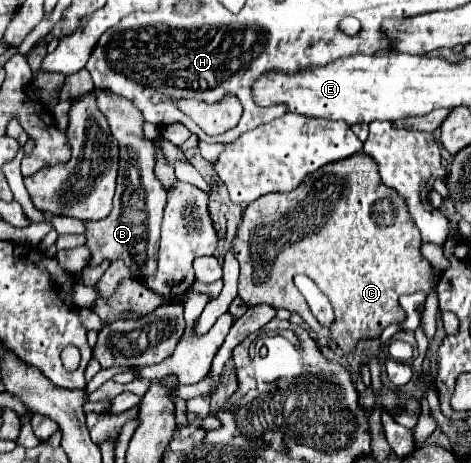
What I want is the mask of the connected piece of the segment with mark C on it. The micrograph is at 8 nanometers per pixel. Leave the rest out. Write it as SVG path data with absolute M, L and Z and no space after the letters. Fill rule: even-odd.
M358 152L352 158L326 164L320 170L308 174L304 182L288 194L264 194L260 200L246 206L242 224L238 226L234 238L234 256L240 262L238 296L246 306L270 304L274 308L298 312L308 324L308 306L294 306L292 294L292 290L296 290L292 278L296 274L306 274L330 298L336 314L336 320L330 326L330 334L326 334L326 328L322 326L312 328L318 334L320 350L328 350L328 344L336 342L342 352L350 354L356 350L356 344L360 340L380 338L382 330L388 324L400 324L406 320L406 312L398 304L398 298L402 294L414 294L416 290L424 294L436 292L436 274L432 264L420 254L420 242L420 232L416 230L416 226L412 226L404 200L380 182L372 158L368 158L364 152ZM386 198L388 206L378 206L378 202Z

